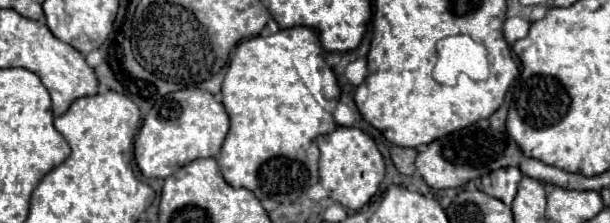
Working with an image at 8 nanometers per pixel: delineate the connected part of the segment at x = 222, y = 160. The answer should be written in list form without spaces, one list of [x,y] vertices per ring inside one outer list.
[[[292,27],[268,37],[258,35],[242,41],[236,47],[222,83],[222,103],[230,115],[230,131],[218,157],[220,171],[232,187],[250,189],[258,199],[292,203],[304,197],[306,191],[318,183],[320,151],[316,137],[322,133],[332,133],[336,129],[332,113],[336,109],[340,93],[333,70],[328,67],[328,63],[324,63],[326,61],[320,39],[308,27]]]

